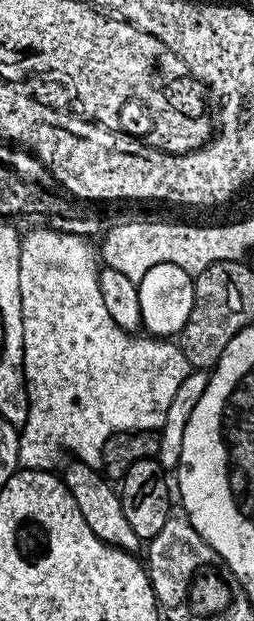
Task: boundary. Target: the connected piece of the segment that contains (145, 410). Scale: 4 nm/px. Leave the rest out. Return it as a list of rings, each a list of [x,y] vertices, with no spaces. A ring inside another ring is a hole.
[[[37,229],[41,231],[25,231],[21,236],[21,248],[19,249],[18,289],[21,305],[23,307],[23,365],[25,366],[25,381],[29,388],[29,412],[27,421],[19,428],[19,446],[17,449],[17,461],[25,469],[49,469],[54,465],[61,447],[70,451],[72,458],[78,463],[86,463],[91,468],[96,468],[101,462],[101,450],[111,437],[120,431],[152,431],[159,429],[167,417],[167,408],[171,400],[175,398],[175,392],[179,385],[191,373],[187,357],[184,357],[180,344],[169,339],[157,337],[144,337],[145,339],[133,339],[130,332],[123,331],[111,321],[107,313],[107,305],[103,305],[103,293],[99,293],[99,259],[89,248],[90,240],[79,235],[64,235],[58,231]]]

